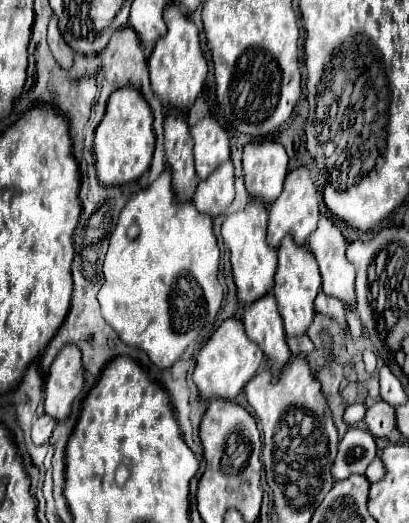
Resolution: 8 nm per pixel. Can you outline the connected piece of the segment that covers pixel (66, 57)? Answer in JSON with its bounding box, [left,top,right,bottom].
[47,16,75,70]

